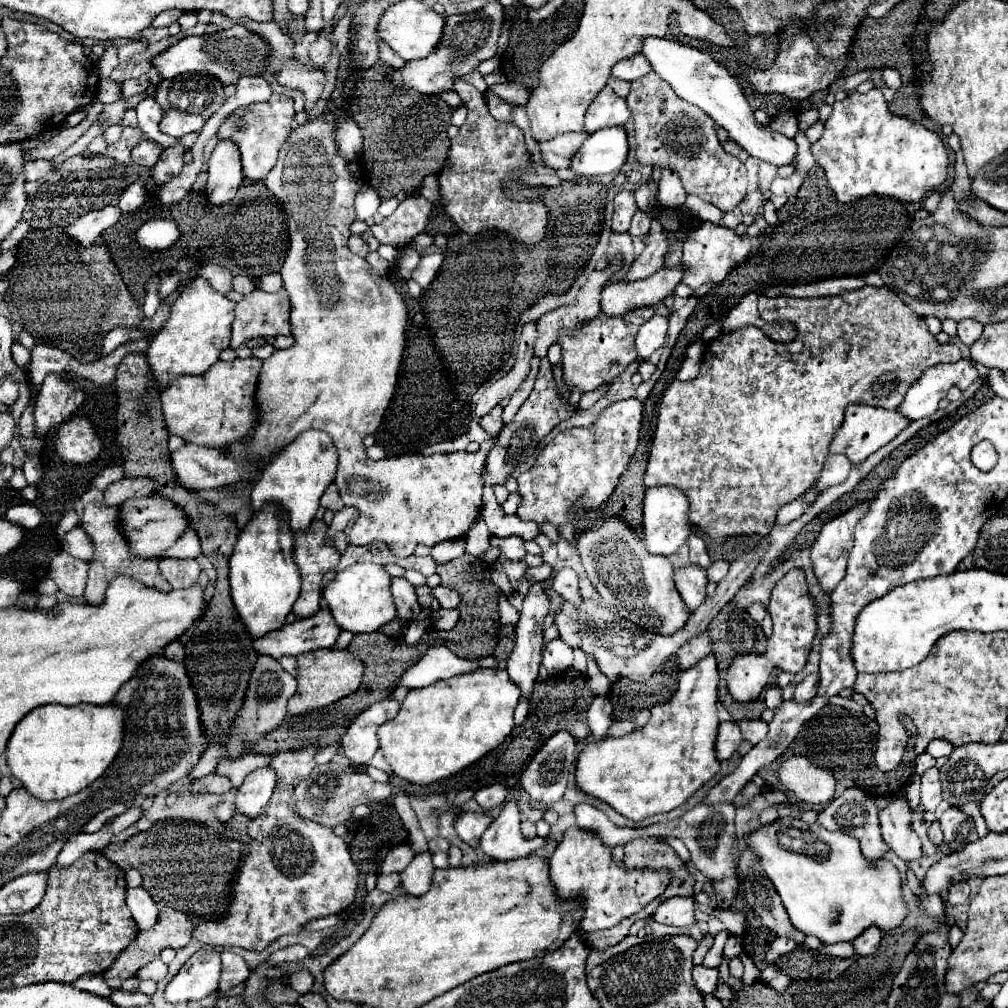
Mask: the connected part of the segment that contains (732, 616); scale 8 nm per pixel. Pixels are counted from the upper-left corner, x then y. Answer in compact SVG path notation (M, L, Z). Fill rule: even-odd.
M727 603L715 619L709 623L707 633L713 641L713 653L719 665L719 673L725 675L731 661L745 653L765 653L767 639L759 623L749 613L733 603ZM717 627L717 629L715 629Z

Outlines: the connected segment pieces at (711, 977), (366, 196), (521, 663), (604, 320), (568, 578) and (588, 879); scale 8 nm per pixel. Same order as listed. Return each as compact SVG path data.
M703 965L693 967L693 983L701 993L713 993L717 987L717 979L719 979L717 969L707 969Z
M363 187L359 193L357 193L357 199L355 199L355 209L357 209L357 219L361 221L371 221L373 215L377 213L377 207L381 205L381 197L377 195L377 191L373 187Z
M541 583L533 585L525 597L523 603L523 611L521 611L521 619L517 623L515 629L515 649L511 651L511 655L507 657L507 673L511 677L513 683L519 685L519 689L523 693L531 693L535 679L537 679L537 671L539 671L539 663L543 657L543 633L541 633L541 623L545 619L545 615L549 613L549 599L545 595L545 589Z
M653 307L631 309L619 317L599 313L571 333L559 333L559 345L563 349L563 377L565 385L577 385L583 393L615 381L629 363L637 359L635 335L639 327L655 315Z
M563 569L555 575L555 585L553 589L561 595L567 597L573 605L579 605L579 599L583 599L577 591L577 573L573 569Z
M569 827L561 841L557 843L551 859L551 881L557 887L557 893L565 897L583 897L585 899L585 917L581 921L581 929L587 933L615 927L619 921L639 913L653 899L657 899L665 887L671 883L669 869L629 869L625 863L615 861L611 855L611 847L603 845L601 837L595 831Z

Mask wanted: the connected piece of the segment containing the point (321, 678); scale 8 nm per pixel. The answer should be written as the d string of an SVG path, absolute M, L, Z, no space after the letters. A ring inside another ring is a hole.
M323 649L323 651L309 651L297 657L297 681L299 681L299 689L297 693L289 699L287 711L291 715L299 715L299 713L307 713L307 711L315 711L321 709L325 705L331 705L351 693L355 693L361 685L361 677L363 677L363 663L359 657L355 657L351 651L347 649Z

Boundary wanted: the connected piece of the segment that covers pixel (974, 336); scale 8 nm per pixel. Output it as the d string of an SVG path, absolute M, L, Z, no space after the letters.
M963 319L957 323L957 337L965 345L973 345L981 337L981 333L983 333L983 325L975 319Z

